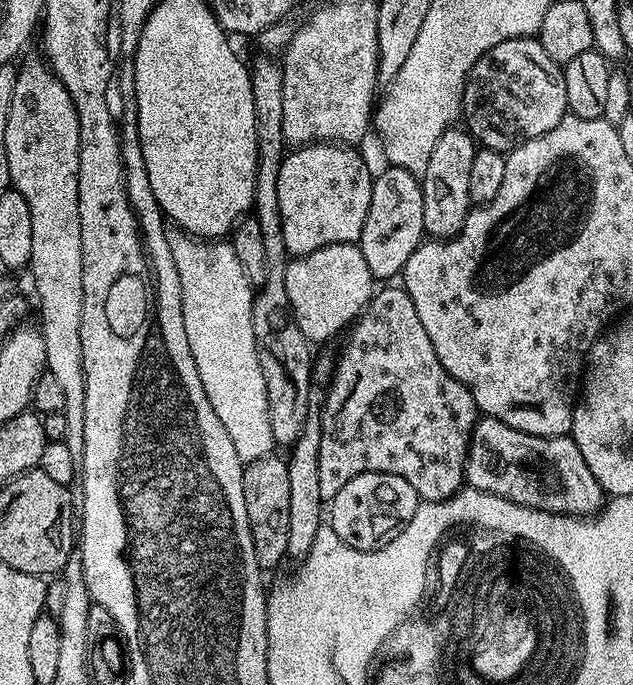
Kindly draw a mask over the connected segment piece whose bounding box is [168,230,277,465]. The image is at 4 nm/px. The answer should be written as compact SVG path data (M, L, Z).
M172 230L168 232L168 245L170 254L174 254L174 266L178 266L178 282L182 286L182 322L186 322L186 342L190 342L190 354L194 354L198 378L202 378L202 390L206 390L214 414L218 414L222 426L226 426L226 434L230 434L230 442L234 442L234 451L238 453L241 464L273 455L277 445L270 430L266 382L258 362L252 325L254 285L246 278L246 270L242 270L242 262L238 262L238 254L234 254L231 243L223 239L205 240Z

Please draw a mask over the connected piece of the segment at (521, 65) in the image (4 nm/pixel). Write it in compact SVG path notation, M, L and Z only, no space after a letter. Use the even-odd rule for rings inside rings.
M536 38L498 42L474 62L464 81L462 124L480 148L507 153L525 140L554 130L567 112L564 69L542 50Z

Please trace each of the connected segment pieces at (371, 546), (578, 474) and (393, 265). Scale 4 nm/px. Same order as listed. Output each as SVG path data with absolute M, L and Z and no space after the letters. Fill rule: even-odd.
M367 472L358 474L358 478L350 478L342 490L330 502L330 523L346 546L354 550L369 552L386 546L414 518L417 506L422 503L420 495L406 482L406 478L398 478L394 474Z
M481 415L476 421L472 442L468 446L468 460L464 464L464 479L480 492L489 492L527 508L558 512L561 516L591 516L599 512L606 503L606 493L602 490L598 478L590 474L590 466L586 466L586 458L582 458L582 450L578 450L571 435L526 434L522 430L514 430L514 426L506 426L506 422L498 422L498 418L493 416Z
M388 166L385 169L385 172L375 173L370 210L366 210L366 222L358 241L362 258L366 258L366 266L370 266L370 274L376 282L391 281L388 280L391 276L399 277L410 254L418 250L426 236L422 222L422 190L418 177L401 168Z

